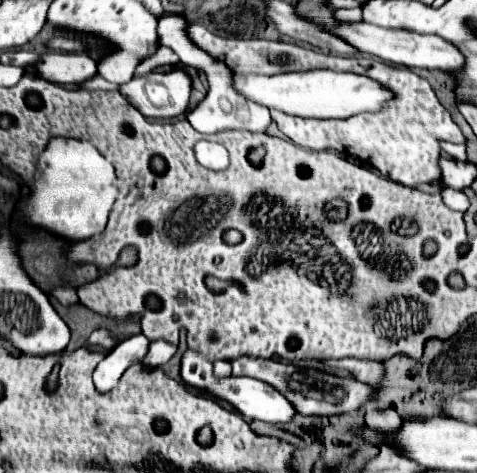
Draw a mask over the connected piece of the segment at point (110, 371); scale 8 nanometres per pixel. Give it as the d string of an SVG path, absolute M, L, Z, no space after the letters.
M136 334L124 342L120 342L114 350L97 365L93 372L93 382L99 392L112 390L120 376L136 362L142 362L148 352L150 340L144 334Z

